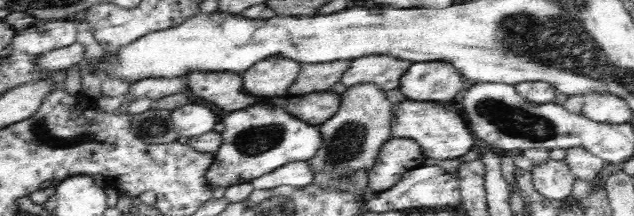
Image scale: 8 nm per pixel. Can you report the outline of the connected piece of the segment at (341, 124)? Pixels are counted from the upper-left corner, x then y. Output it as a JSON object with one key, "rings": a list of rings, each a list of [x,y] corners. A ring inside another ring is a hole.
{"rings":[[[372,84],[347,88],[333,118],[318,126],[322,142],[319,150],[308,160],[312,168],[312,184],[330,192],[355,192],[355,174],[368,172],[379,162],[381,150],[391,136],[393,104],[385,92]]]}

